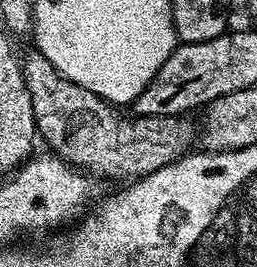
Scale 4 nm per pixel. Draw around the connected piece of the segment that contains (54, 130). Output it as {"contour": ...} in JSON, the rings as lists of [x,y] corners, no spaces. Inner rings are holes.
{"contour":[[[36,48],[30,49],[22,57],[22,70],[24,81],[27,85],[27,92],[31,96],[31,108],[35,114],[36,128],[38,135],[52,147],[54,153],[62,160],[82,170],[102,178],[127,178],[138,179],[148,176],[165,165],[172,164],[181,159],[191,149],[193,142],[197,140],[197,128],[188,121],[185,116],[130,116],[125,118],[114,105],[91,94],[83,87],[71,82],[65,76],[58,74],[51,62],[42,56]]]}

